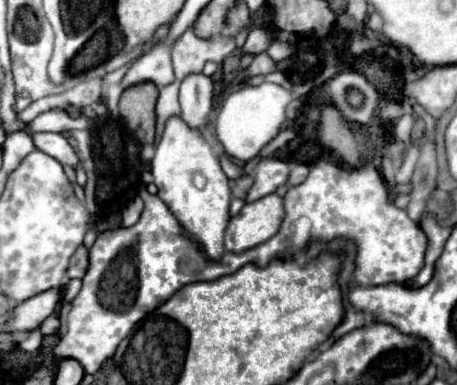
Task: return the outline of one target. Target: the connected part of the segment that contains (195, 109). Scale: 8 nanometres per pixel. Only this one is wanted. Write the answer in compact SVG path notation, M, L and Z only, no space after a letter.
M189 74L181 82L179 90L181 118L191 128L201 128L207 124L209 112L213 108L213 80L205 74Z

